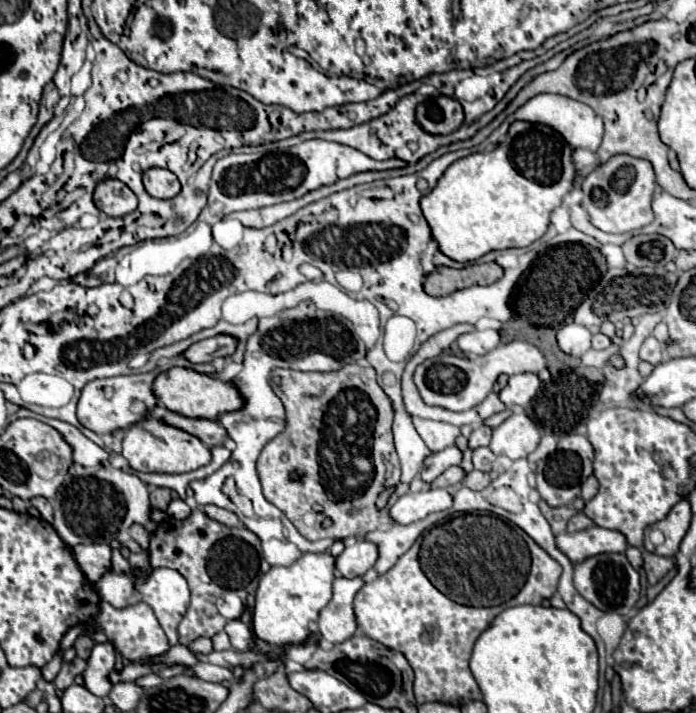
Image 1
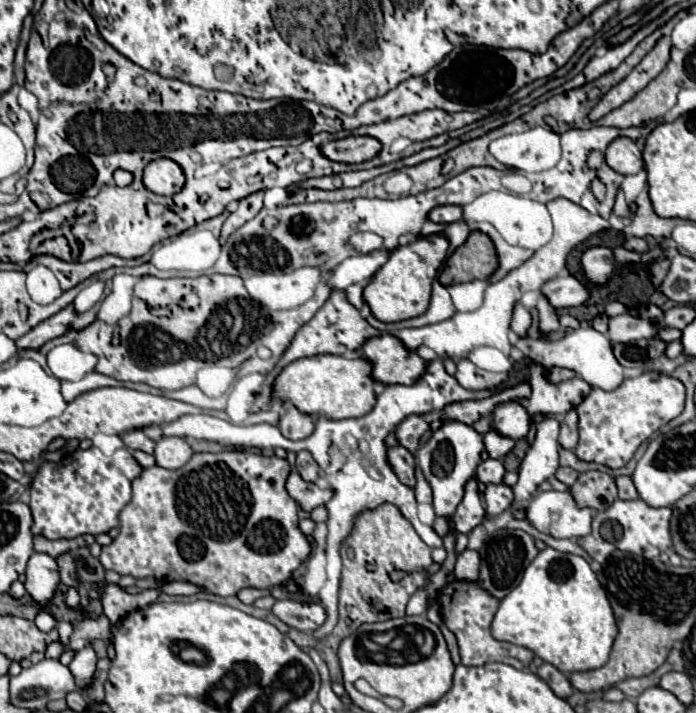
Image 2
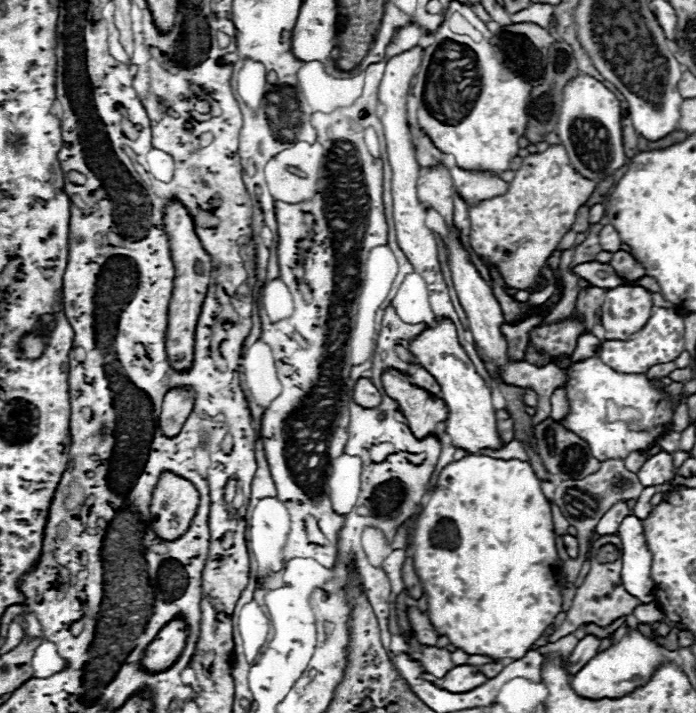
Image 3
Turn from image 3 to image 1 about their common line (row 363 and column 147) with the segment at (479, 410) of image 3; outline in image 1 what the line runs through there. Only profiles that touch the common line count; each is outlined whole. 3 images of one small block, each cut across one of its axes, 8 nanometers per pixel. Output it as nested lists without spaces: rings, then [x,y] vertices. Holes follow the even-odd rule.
[[[146,418],[142,422],[132,424],[122,442],[122,456],[134,470],[140,472],[168,472],[168,474],[182,474],[196,470],[200,466],[210,464],[212,452],[204,442],[198,442],[194,434],[186,434],[176,426],[166,426],[166,422],[158,422],[158,418]]]

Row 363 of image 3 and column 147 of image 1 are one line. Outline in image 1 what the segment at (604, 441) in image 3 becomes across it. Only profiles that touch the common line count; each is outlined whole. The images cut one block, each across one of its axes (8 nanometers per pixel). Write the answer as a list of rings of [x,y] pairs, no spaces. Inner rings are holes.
[[[158,568],[152,570],[150,574],[140,574],[140,572],[128,572],[128,574],[116,574],[116,572],[106,572],[100,582],[96,584],[96,590],[102,600],[110,602],[114,608],[126,608],[138,602],[146,602],[154,614],[158,616],[160,626],[164,628],[170,646],[178,644],[178,622],[188,610],[190,604],[190,590],[186,578],[172,570],[172,568]]]

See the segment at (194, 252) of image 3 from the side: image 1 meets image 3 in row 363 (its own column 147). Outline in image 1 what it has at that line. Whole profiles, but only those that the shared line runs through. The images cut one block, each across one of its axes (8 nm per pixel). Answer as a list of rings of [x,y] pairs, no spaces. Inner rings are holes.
[[[150,168],[144,172],[146,192],[154,198],[174,198],[180,192],[178,178],[164,168]]]

